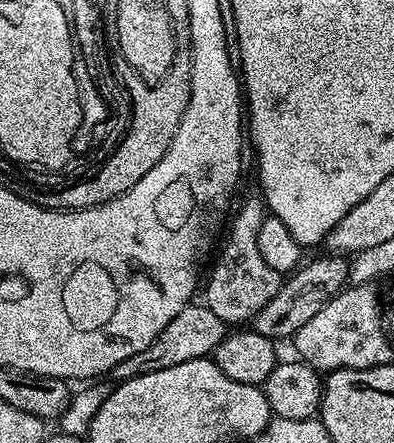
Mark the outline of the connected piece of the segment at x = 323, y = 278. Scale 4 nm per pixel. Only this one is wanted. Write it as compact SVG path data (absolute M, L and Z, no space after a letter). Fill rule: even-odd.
M323 254L308 265L297 267L281 283L278 294L262 306L256 317L250 322L251 331L270 338L273 342L281 342L287 338L295 337L296 333L314 318L314 314L321 312L331 300L343 292L348 281L349 261L340 254ZM305 267L305 268L304 268Z

